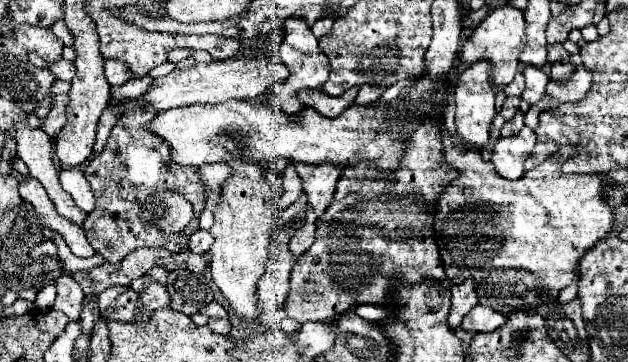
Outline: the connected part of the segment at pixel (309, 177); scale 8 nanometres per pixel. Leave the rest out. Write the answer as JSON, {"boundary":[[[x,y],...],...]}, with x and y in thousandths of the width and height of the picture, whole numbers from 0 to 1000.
{"boundary":[[[471,453],[471,475],[481,492],[484,530],[490,536],[490,564],[497,569],[503,602],[513,597],[529,552],[545,470],[532,453]]]}

